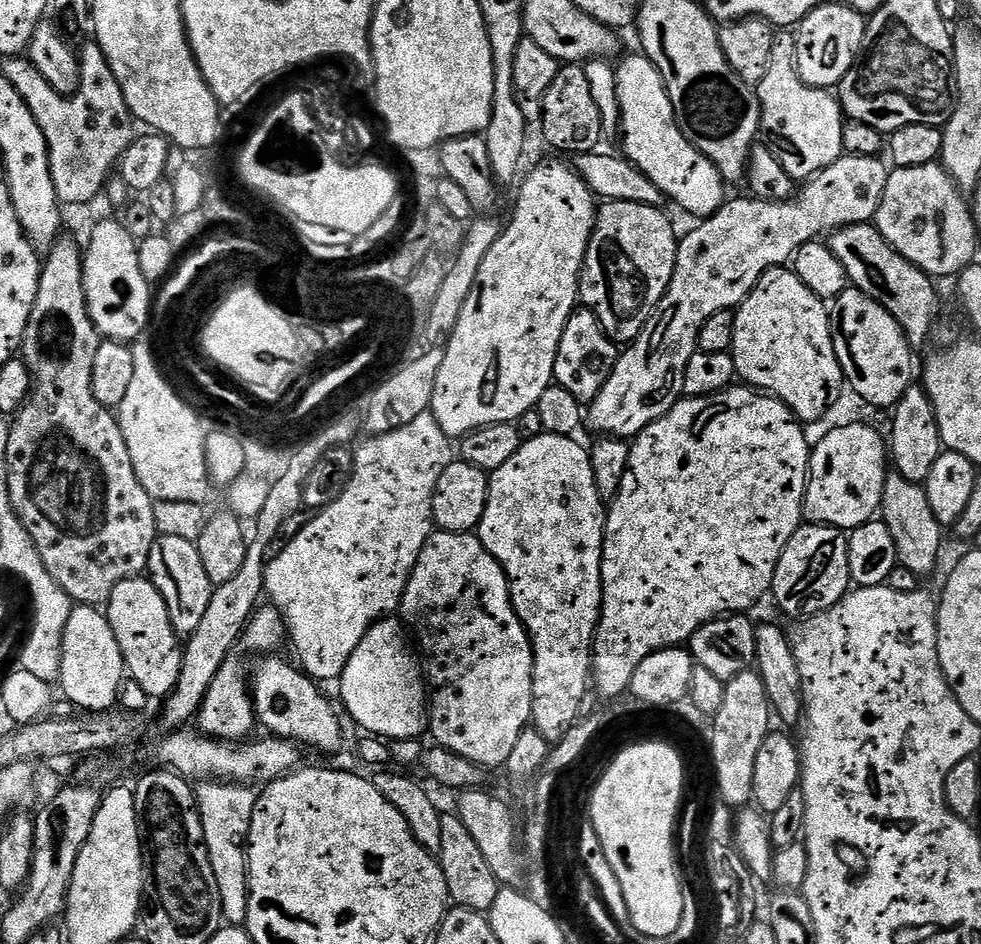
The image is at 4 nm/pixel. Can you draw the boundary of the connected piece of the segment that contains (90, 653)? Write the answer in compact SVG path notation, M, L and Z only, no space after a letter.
M96 606L73 607L70 618L66 622L66 630L62 638L62 666L58 688L64 691L64 696L72 704L77 704L77 709L84 712L106 712L117 707L120 699L120 687L126 679L126 669L122 650L118 650L118 638L114 638L114 630L110 630L107 615Z

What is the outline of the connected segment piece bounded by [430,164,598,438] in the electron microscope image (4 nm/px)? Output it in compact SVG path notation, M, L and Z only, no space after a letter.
M548 164L545 168L536 168L528 177L523 177L524 185L516 196L516 209L512 212L512 221L503 225L498 242L490 246L486 258L482 258L482 266L478 270L478 278L474 278L474 286L470 286L470 295L466 297L466 306L462 306L462 314L458 314L458 322L454 326L454 334L444 347L442 367L438 369L438 378L434 382L432 395L432 417L442 426L442 430L449 438L459 438L482 426L490 426L494 422L507 424L519 421L522 414L533 411L536 403L542 398L545 390L554 384L554 362L558 358L558 342L562 338L562 330L566 330L566 322L570 314L578 307L580 295L580 271L584 265L584 255L596 225L598 211L597 197L586 186L580 173L568 168L564 164Z

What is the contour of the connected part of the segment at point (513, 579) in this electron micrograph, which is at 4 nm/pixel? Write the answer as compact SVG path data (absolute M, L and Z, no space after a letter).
M544 432L539 436L524 440L521 443L518 454L510 457L510 462L498 466L498 470L491 472L488 478L488 497L486 498L486 510L480 519L478 535L482 546L502 566L502 570L508 575L508 583L512 593L512 605L518 614L518 618L524 623L528 637L532 643L532 718L531 727L542 734L550 742L555 742L568 733L581 719L578 714L578 705L581 703L582 694L590 687L592 679L592 642L596 638L596 627L600 621L600 603L602 602L602 554L604 553L604 522L606 519L606 504L600 499L598 486L594 482L594 466L587 447L576 441L572 436L559 436Z

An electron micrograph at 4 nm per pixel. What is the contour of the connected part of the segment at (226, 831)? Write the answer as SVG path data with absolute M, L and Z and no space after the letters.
M209 780L200 782L194 788L196 809L200 812L200 821L204 831L204 845L210 858L210 870L214 870L214 882L218 882L220 915L229 925L244 926L248 923L248 831L254 814L257 793L251 787L235 782Z

